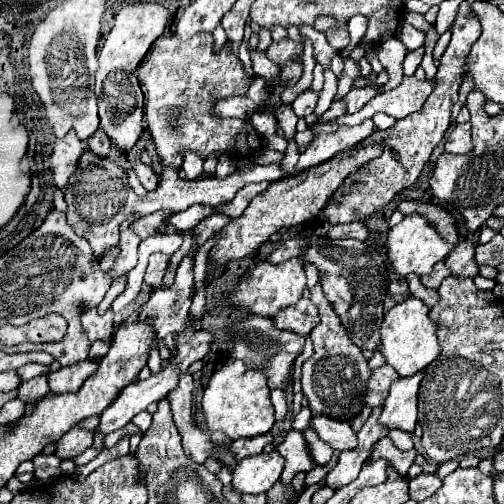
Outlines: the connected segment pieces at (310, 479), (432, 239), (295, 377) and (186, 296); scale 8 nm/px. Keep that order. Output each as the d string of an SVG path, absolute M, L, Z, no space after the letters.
M335 450L331 461L327 465L323 467L317 466L311 471L307 472L305 477L305 483L307 486L311 486L320 482L325 477L325 475L336 465L340 453L340 451Z
M418 214L404 216L404 220L396 226L390 228L388 240L386 240L386 250L388 250L388 260L396 272L398 278L406 278L408 274L430 274L432 266L440 260L444 260L452 252L452 244L444 242L440 234L430 226L430 222Z
M307 336L305 339L305 343L303 346L302 353L298 356L298 358L294 362L294 373L292 373L292 389L293 394L301 392L301 368L303 363L308 360L313 355L313 345L310 336Z
M192 250L178 266L176 282L168 290L154 290L150 300L138 308L138 320L148 324L158 340L168 332L182 332L192 304L194 276L192 276Z

